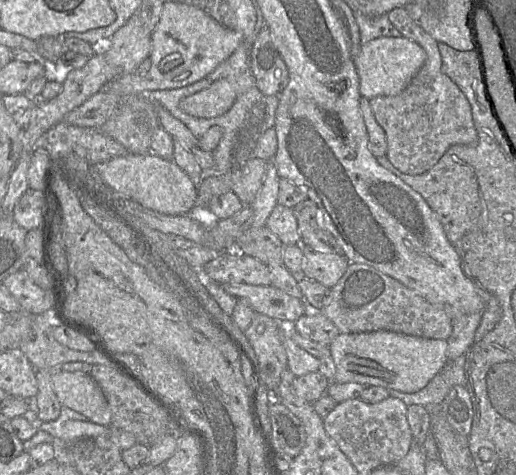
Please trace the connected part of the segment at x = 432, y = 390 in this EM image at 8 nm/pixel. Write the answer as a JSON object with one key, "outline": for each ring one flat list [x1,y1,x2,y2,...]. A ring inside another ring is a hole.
{"outline":[[466,356,447,361,445,366,420,391,406,393,389,390,389,395,410,405,440,405,449,390,456,385,465,386]]}

